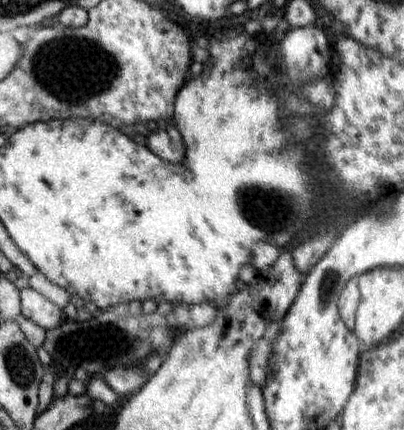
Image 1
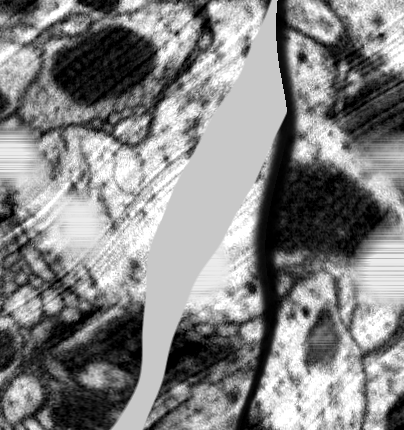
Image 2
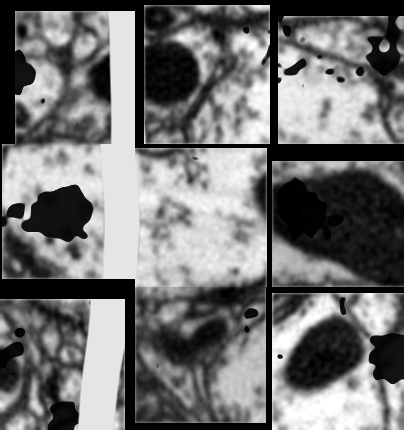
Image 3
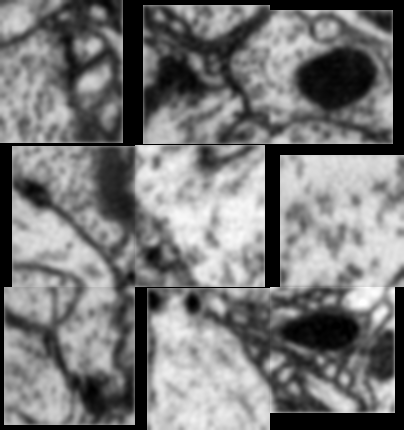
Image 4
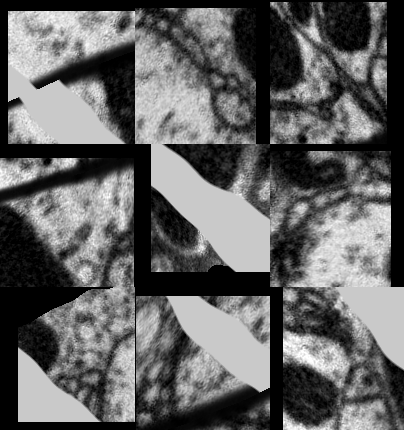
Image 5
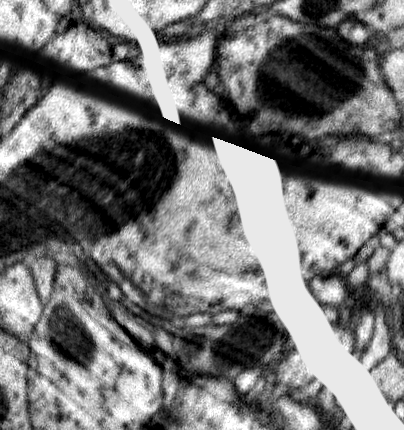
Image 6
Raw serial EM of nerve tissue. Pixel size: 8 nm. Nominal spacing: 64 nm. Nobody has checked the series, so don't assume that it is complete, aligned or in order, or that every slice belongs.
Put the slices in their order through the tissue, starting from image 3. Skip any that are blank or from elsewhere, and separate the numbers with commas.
3, 5, 6, 2, 1, 4

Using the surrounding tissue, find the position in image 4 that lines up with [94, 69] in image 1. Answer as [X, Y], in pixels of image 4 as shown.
[306, 79]

